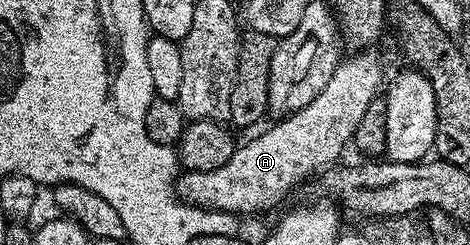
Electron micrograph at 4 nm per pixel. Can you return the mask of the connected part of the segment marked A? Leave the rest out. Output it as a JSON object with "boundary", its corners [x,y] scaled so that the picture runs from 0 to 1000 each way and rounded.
{"boundary":[[[753,212],[747,237],[730,233],[706,318],[691,347],[681,392],[653,437],[626,465],[591,490],[577,531],[560,539],[551,563],[532,563],[523,584],[500,592],[494,653],[470,686],[451,686],[451,702],[381,706],[374,731],[374,788],[385,820],[409,841],[432,841],[438,857],[479,857],[483,873],[517,882],[570,857],[587,837],[623,759],[634,759],[657,710],[674,714],[721,657],[734,596],[743,600],[753,571],[753,543],[774,473],[783,424],[806,396],[804,347],[813,335],[813,269],[796,212]]]}

